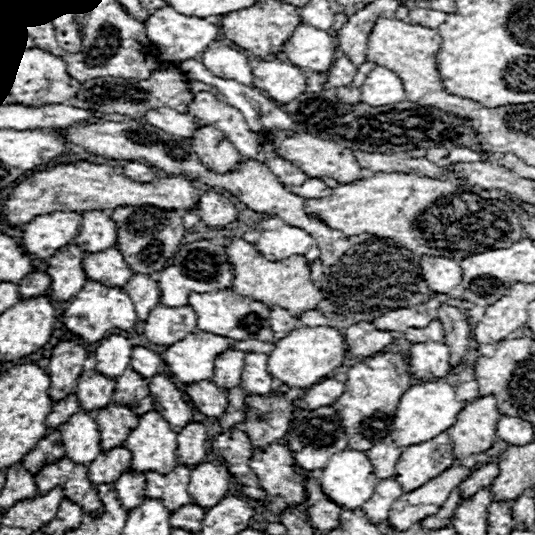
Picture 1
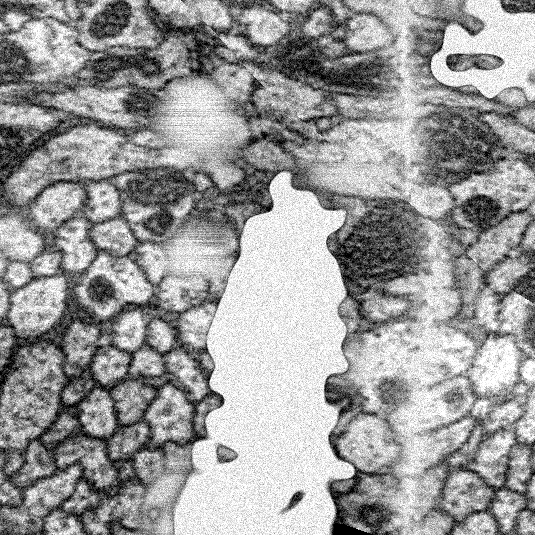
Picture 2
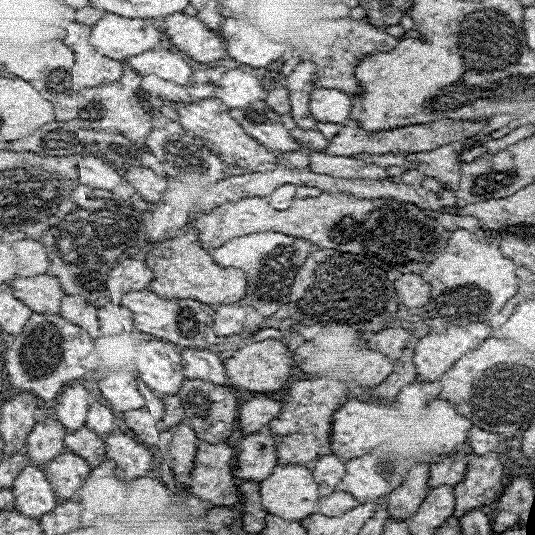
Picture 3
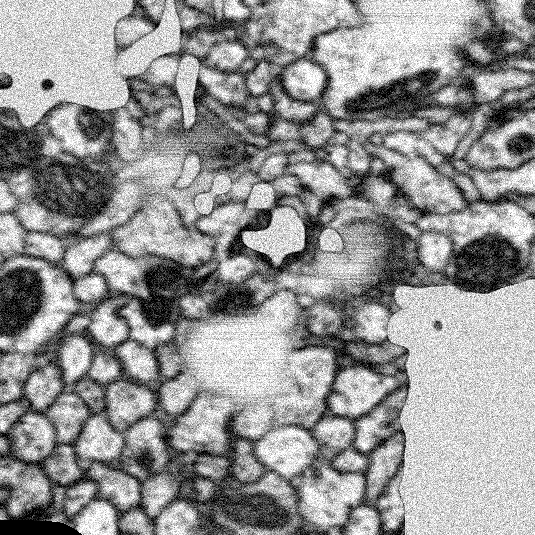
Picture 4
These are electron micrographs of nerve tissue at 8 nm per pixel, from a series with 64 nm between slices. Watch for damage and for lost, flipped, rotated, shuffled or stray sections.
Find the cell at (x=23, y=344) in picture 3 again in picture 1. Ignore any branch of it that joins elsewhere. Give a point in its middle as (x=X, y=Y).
(x=98, y=309)

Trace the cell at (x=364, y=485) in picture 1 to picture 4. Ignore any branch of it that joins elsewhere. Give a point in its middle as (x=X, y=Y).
(x=287, y=450)

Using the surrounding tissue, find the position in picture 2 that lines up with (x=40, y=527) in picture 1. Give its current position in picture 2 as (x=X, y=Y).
(x=60, y=498)

